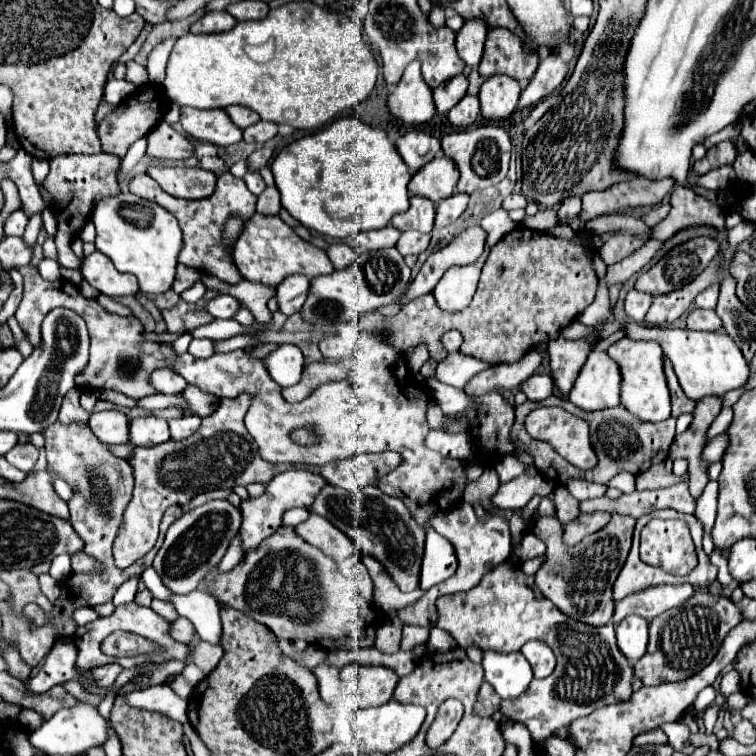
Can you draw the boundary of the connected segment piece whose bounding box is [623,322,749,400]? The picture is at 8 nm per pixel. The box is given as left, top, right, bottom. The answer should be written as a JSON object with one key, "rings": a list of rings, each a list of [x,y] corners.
{"rings":[[[625,324],[623,330],[637,340],[657,340],[671,360],[679,384],[687,398],[701,400],[705,396],[723,396],[725,392],[739,388],[749,378],[749,366],[739,350],[739,346],[721,332],[693,332],[693,330],[669,330],[669,328],[649,328],[643,324]]]}

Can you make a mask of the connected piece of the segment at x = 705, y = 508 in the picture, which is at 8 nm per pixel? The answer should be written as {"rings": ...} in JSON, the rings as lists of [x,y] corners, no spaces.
{"rings":[[[711,480],[705,486],[701,498],[697,498],[697,508],[695,508],[695,518],[703,524],[703,550],[707,554],[711,554],[713,548],[715,548],[713,546],[713,538],[711,538],[711,530],[713,530],[713,522],[717,518],[717,504],[715,504],[717,486],[719,486],[719,482]]]}

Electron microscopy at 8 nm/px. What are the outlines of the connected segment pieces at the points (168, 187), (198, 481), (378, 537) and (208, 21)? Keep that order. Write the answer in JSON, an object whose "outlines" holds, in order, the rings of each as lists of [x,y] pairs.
{"outlines":[[[[147,168],[147,174],[171,196],[183,200],[209,198],[215,190],[217,176],[201,168]]],[[[247,394],[237,398],[223,398],[215,414],[203,418],[203,426],[181,442],[163,442],[151,448],[133,446],[127,462],[133,466],[135,490],[125,508],[121,530],[113,544],[117,568],[127,568],[143,558],[157,542],[157,528],[163,512],[173,504],[187,504],[193,496],[217,488],[247,486],[251,482],[269,482],[275,474],[293,468],[291,464],[269,464],[259,456],[255,440],[249,436],[243,418],[251,400]]],[[[327,484],[315,498],[311,512],[327,518],[333,526],[347,534],[363,554],[369,554],[383,562],[401,592],[419,588],[425,530],[417,526],[417,522],[413,522],[413,516],[399,498],[387,496],[375,486],[367,486],[359,492],[347,492],[343,488]]],[[[207,12],[203,18],[199,18],[193,26],[193,34],[211,34],[211,32],[225,32],[231,30],[237,24],[237,20],[227,12]]]]}

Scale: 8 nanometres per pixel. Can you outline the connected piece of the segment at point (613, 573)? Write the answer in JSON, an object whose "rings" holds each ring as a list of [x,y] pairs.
{"rings":[[[613,514],[611,522],[605,528],[583,538],[579,546],[569,548],[561,542],[563,528],[559,526],[559,520],[555,516],[539,518],[533,534],[545,542],[547,552],[545,564],[535,574],[535,584],[545,594],[545,598],[549,598],[565,616],[577,618],[579,622],[585,622],[589,626],[605,626],[607,622],[611,622],[615,608],[611,588],[629,554],[635,522],[635,518]]]}

